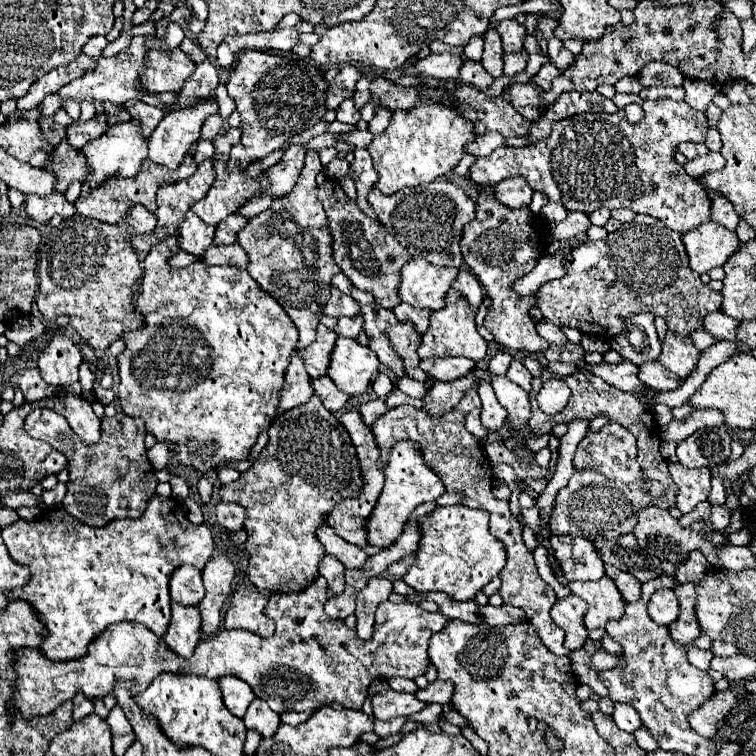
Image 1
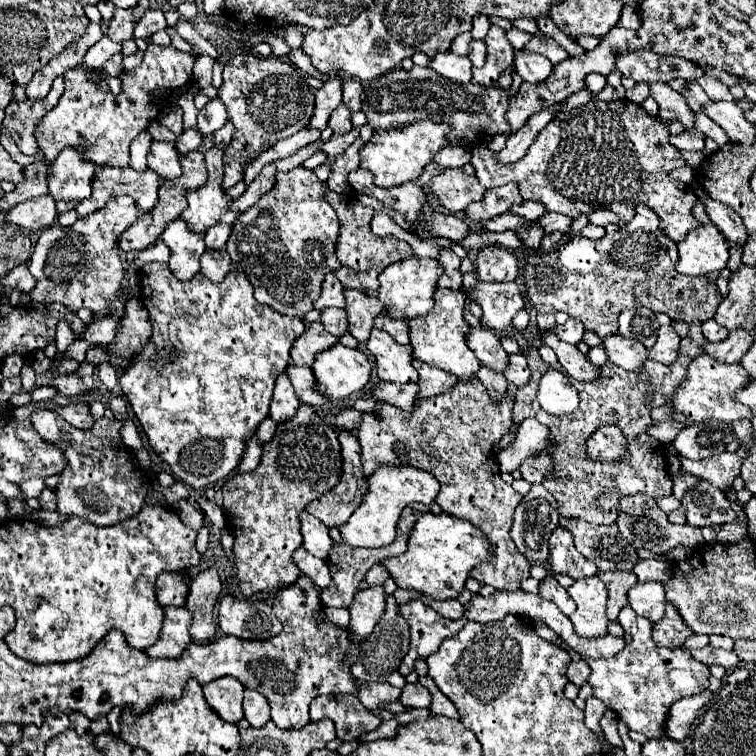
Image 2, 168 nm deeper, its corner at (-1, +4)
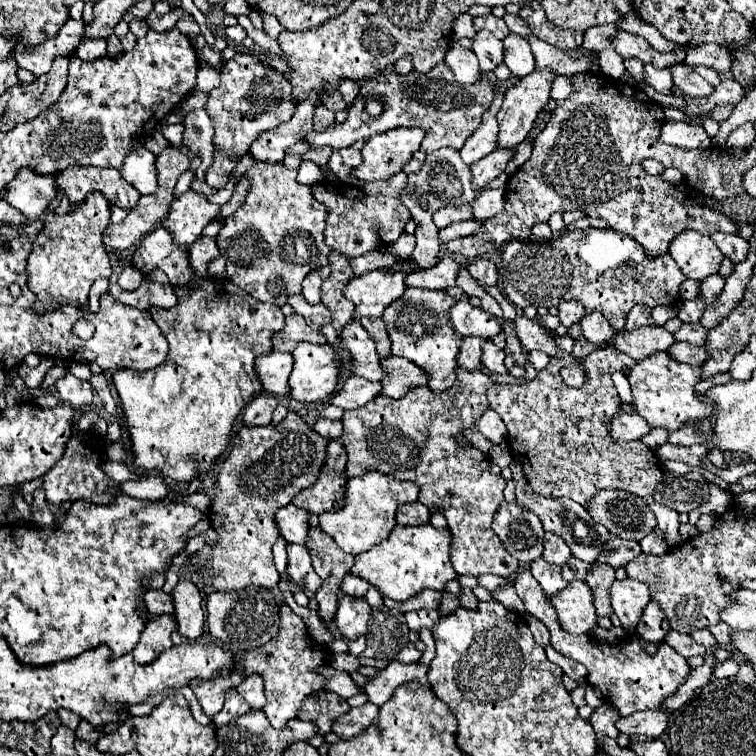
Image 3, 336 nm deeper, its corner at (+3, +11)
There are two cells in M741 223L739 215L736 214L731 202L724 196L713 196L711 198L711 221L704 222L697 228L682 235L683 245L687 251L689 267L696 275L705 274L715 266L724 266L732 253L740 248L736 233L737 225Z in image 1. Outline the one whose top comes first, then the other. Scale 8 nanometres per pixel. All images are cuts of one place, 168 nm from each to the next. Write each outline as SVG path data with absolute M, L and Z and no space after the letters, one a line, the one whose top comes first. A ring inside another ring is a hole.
M720 195L711 198L711 221L721 224L731 232L736 232L737 225L741 223L731 202Z
M712 221L682 235L682 241L689 267L696 275L705 274L715 266L724 266L732 253L740 248L736 232Z

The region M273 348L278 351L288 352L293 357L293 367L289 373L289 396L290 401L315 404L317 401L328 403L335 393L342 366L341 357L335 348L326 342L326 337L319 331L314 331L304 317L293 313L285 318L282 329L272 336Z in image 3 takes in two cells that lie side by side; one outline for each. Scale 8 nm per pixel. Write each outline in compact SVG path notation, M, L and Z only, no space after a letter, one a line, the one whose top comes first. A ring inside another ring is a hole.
M293 313L285 318L282 329L272 336L273 348L291 353L301 342L324 345L326 344L326 337L323 333L312 330L304 317Z
M301 342L291 351L293 357L293 367L289 373L289 396L290 401L304 403L307 405L315 404L317 401L328 403L335 393L338 379L340 378L342 366L341 357L335 348L328 342L324 345L316 345Z

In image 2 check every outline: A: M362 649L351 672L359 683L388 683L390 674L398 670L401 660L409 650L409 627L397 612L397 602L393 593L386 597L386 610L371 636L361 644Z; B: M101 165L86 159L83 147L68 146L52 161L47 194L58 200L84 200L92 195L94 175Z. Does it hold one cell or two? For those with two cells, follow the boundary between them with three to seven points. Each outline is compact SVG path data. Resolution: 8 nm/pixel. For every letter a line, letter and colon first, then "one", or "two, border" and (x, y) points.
A: one
B: one

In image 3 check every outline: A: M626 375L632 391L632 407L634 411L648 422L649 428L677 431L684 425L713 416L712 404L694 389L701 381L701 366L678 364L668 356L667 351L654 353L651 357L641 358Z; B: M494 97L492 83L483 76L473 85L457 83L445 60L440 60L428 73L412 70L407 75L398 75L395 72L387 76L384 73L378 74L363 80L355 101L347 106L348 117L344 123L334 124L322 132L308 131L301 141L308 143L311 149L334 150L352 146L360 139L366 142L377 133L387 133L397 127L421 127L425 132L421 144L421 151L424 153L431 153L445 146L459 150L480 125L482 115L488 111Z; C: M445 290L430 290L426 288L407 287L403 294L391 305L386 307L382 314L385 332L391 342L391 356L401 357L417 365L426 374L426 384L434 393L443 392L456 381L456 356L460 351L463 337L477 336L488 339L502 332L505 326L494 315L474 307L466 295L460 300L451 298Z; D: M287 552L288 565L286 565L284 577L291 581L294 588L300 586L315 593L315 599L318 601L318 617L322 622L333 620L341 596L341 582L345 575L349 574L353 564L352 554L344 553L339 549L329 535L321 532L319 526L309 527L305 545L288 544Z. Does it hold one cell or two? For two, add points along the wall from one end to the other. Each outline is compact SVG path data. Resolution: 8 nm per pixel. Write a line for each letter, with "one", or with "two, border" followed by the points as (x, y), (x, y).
A: one
B: one
C: two, border (455, 302), (449, 307), (448, 318), (451, 321), (452, 327), (463, 336)
D: two, border (305, 545), (304, 547), (310, 557), (313, 570), (322, 581), (315, 594)

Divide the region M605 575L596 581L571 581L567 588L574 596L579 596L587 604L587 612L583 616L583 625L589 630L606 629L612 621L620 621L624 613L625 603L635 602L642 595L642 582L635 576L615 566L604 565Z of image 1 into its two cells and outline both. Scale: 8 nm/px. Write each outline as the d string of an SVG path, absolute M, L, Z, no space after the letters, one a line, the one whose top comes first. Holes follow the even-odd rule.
M604 565L605 575L613 579L615 586L619 589L620 600L624 603L635 602L642 595L642 582L637 580L635 576L615 566Z
M609 576L596 581L571 581L567 588L587 604L587 612L583 616L587 631L606 629L609 622L622 618L625 603L620 600L619 589Z

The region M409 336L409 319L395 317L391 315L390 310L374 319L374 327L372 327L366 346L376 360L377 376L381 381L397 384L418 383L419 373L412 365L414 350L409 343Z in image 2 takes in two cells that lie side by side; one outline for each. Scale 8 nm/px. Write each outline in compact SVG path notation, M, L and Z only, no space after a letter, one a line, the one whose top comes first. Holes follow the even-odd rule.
M391 311L383 312L374 319L374 327L388 332L396 342L400 344L409 343L409 319L404 317L395 317Z
M372 327L366 346L376 360L377 376L381 381L418 383L419 373L412 365L414 350L410 343L400 344L388 332Z

